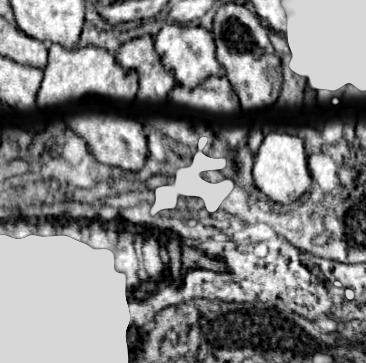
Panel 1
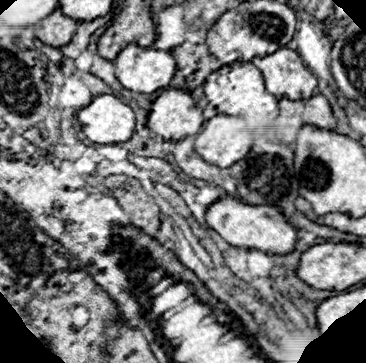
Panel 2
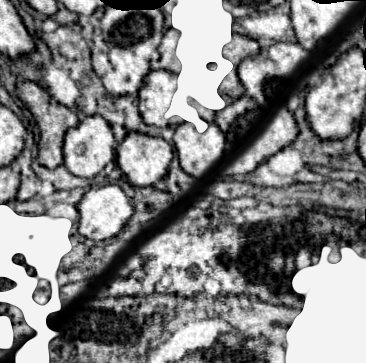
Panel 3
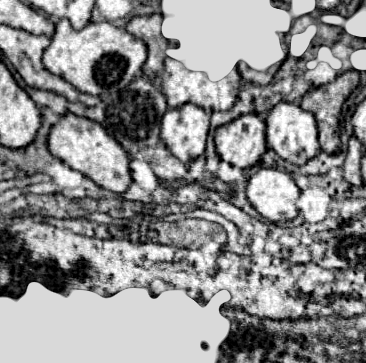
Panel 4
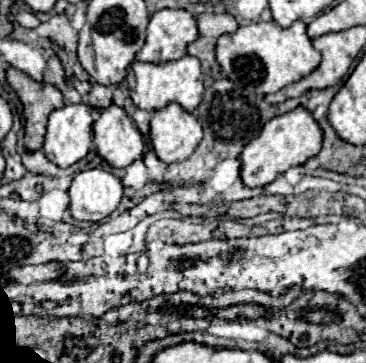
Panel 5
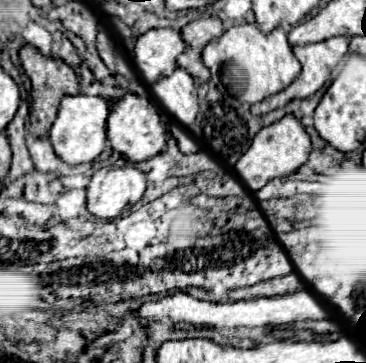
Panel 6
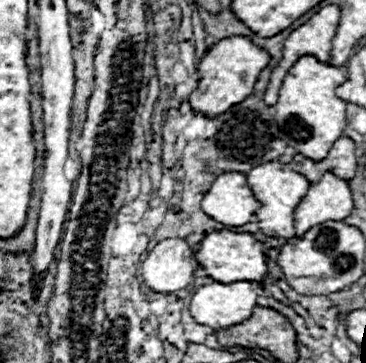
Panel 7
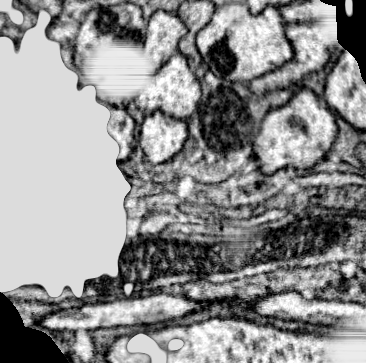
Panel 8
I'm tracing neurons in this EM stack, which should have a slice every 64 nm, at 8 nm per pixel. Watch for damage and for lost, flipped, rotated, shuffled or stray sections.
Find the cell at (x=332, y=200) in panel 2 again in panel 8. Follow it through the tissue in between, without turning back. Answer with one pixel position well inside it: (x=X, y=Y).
(x=234, y=44)

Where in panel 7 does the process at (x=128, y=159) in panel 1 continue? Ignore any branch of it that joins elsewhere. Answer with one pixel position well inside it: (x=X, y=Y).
(x=229, y=69)

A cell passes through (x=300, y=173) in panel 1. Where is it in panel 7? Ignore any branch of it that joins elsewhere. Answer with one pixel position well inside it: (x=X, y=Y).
(x=169, y=265)

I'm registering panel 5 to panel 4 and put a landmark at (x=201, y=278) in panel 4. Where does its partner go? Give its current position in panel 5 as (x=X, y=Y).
(x=164, y=278)

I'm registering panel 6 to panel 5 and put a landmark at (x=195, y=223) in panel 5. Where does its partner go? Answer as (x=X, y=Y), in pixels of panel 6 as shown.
(x=209, y=217)

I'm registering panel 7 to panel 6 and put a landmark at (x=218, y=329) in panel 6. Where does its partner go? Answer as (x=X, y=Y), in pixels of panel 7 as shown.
(x=39, y=141)

